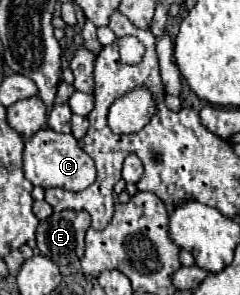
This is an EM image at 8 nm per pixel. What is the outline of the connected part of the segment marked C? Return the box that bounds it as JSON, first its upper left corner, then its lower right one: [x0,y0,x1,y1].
[24,128,94,190]

